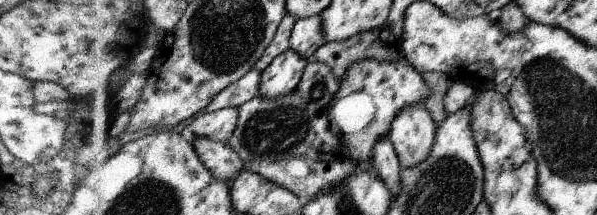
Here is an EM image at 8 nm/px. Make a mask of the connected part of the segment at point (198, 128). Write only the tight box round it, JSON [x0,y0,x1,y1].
[191,107,240,145]

